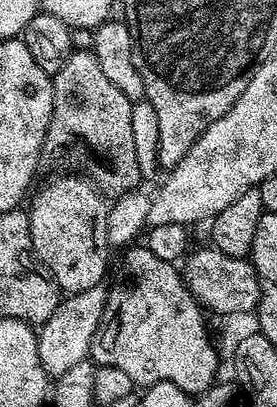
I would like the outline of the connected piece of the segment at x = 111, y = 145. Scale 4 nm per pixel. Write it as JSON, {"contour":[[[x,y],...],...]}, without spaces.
{"contour":[[[72,51],[71,57],[53,74],[53,114],[47,131],[47,144],[71,148],[92,184],[104,197],[124,196],[141,183],[137,150],[133,150],[133,101],[125,98],[101,70],[94,52]]]}

